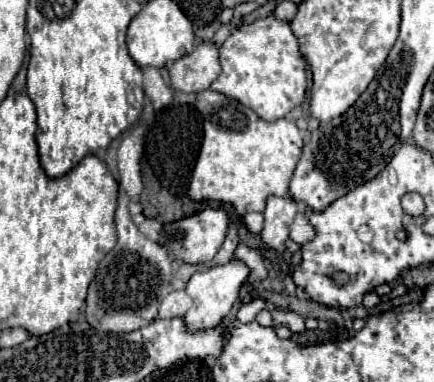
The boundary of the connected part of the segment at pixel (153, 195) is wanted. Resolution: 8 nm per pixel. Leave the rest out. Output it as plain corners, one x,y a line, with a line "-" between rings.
173,103
155,117
155,123
147,133
145,153
141,159
141,171
143,171
141,205
145,217
157,219
159,223
171,223
197,213
201,206
202,209
222,207
222,204
215,201
193,203
187,197
187,187
199,155
201,141
203,141
203,120
191,105

